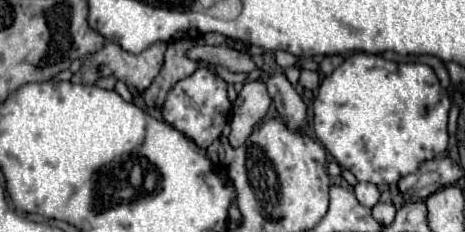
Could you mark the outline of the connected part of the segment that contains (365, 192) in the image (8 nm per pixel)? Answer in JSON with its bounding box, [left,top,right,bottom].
[355,182,381,208]

